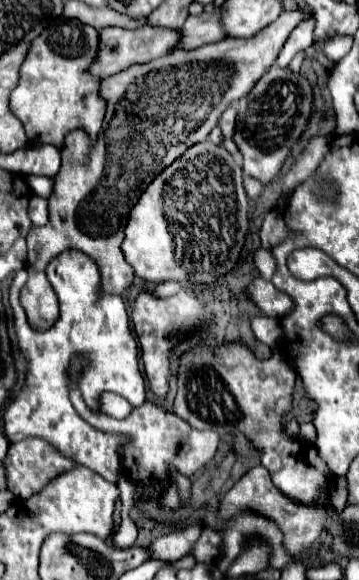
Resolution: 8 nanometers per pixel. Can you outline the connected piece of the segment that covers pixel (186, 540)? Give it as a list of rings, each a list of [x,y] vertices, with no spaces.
[[[195,524],[195,526],[187,526],[185,530],[171,532],[167,536],[157,538],[155,542],[147,546],[151,560],[163,560],[163,562],[181,560],[183,556],[187,556],[191,546],[197,542],[199,534],[201,534],[201,528]]]

